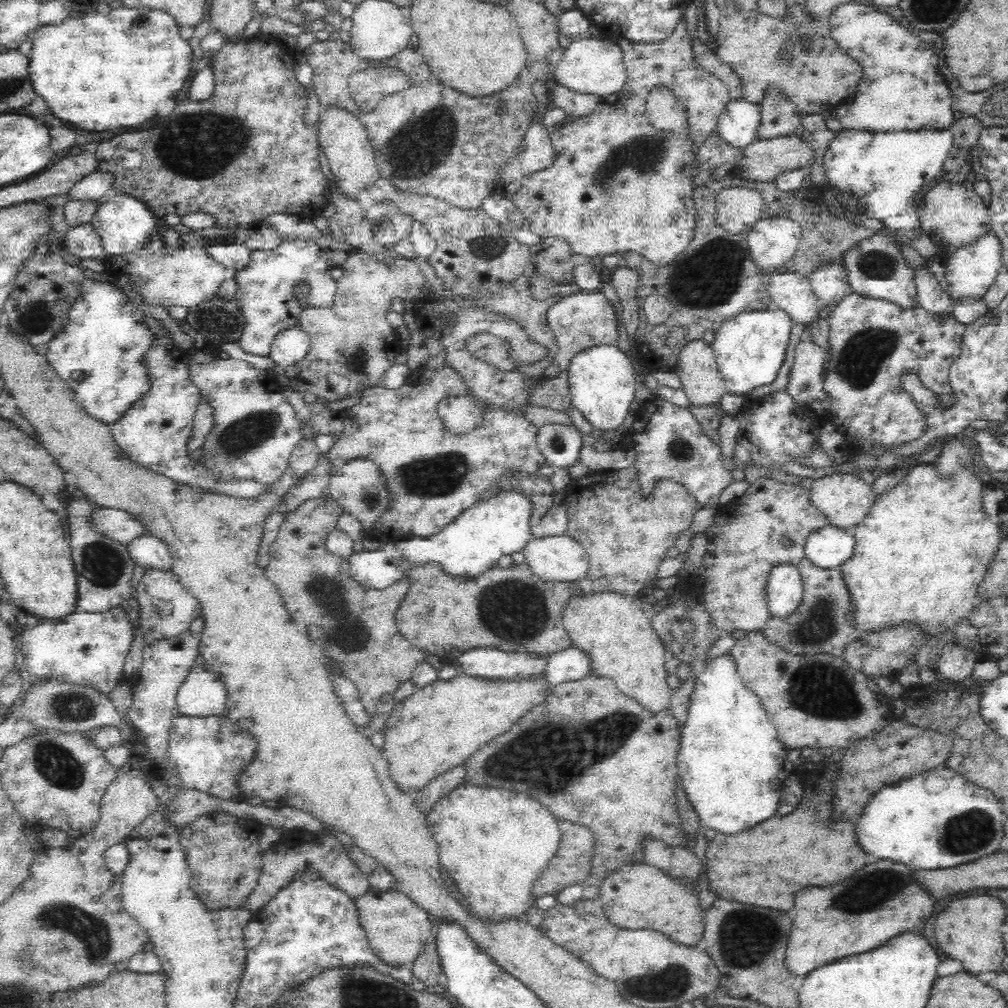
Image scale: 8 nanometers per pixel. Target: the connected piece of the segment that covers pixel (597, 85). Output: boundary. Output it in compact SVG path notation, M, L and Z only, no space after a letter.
M580 34L564 49L552 78L574 90L593 94L595 98L603 98L608 94L617 93L625 83L626 77L622 47L618 43L613 43L606 37L596 38Z

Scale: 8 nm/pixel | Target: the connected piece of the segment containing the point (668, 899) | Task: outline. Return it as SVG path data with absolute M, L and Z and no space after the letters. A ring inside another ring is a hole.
M646 862L626 863L612 872L599 886L602 901L602 912L608 916L610 924L616 928L628 928L628 930L640 930L650 928L672 940L680 946L692 946L702 940L703 911L698 908L698 898L688 896L684 888L680 888L676 882L663 873L657 872Z

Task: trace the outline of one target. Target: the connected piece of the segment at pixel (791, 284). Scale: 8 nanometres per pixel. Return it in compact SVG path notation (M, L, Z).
M790 272L773 274L764 294L772 298L768 300L772 307L784 310L794 324L806 326L808 322L818 318L820 308L817 296L807 275Z

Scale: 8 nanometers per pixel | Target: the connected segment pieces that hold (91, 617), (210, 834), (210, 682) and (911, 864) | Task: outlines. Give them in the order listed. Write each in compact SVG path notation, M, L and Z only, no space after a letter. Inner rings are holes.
M116 605L102 613L78 610L62 622L42 620L37 626L25 627L16 643L20 646L26 670L35 680L91 688L107 695L125 675L124 660L132 640L132 623L121 605Z
M212 812L202 814L192 827L179 833L178 843L192 876L191 889L206 910L237 909L248 902L264 868L264 850L260 847L262 827L248 817Z
M195 663L177 690L176 702L179 714L201 717L222 714L228 702L222 673L206 663Z
M941 768L916 773L916 776L904 779L896 786L880 787L880 790L868 800L858 818L860 822L856 824L856 844L862 848L862 852L870 856L874 854L878 860L904 864L910 870L936 870L974 862L978 858L1003 850L1002 840L1006 836L1006 817L992 792L966 780L963 776L949 774ZM934 782L940 782L940 786L936 788Z

